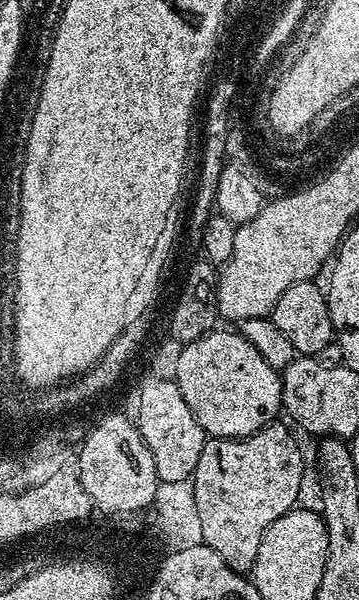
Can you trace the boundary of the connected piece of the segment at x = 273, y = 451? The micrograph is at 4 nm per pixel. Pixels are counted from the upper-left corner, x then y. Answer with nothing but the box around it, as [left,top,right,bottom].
[191,421,303,573]

